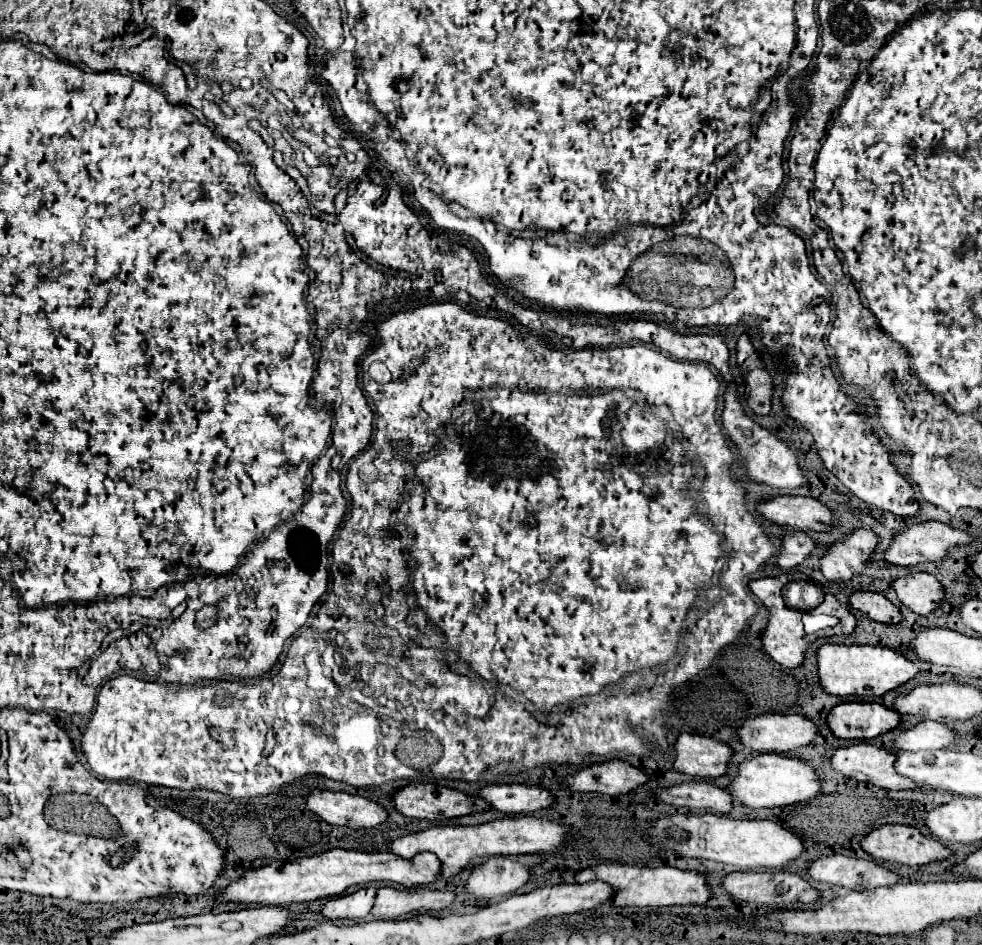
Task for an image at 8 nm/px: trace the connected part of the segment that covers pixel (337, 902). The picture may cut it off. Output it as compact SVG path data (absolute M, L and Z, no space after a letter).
M361 888L355 894L331 898L321 908L321 916L327 920L363 920L375 902L375 888Z

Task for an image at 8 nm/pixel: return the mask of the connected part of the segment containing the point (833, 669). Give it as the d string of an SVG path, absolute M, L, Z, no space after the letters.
M823 644L817 652L819 680L825 692L835 696L883 696L915 678L921 668L905 658L901 652L893 652L881 646L843 646Z

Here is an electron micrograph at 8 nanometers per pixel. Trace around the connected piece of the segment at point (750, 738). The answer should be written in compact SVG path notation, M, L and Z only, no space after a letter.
M763 714L747 718L737 730L741 744L753 752L787 754L801 746L809 746L817 736L817 724L807 716Z

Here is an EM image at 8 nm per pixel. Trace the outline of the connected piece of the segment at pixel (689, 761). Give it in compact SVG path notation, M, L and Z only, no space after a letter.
M681 734L675 752L675 770L699 778L725 776L727 764L733 760L733 748L727 742L699 734Z

